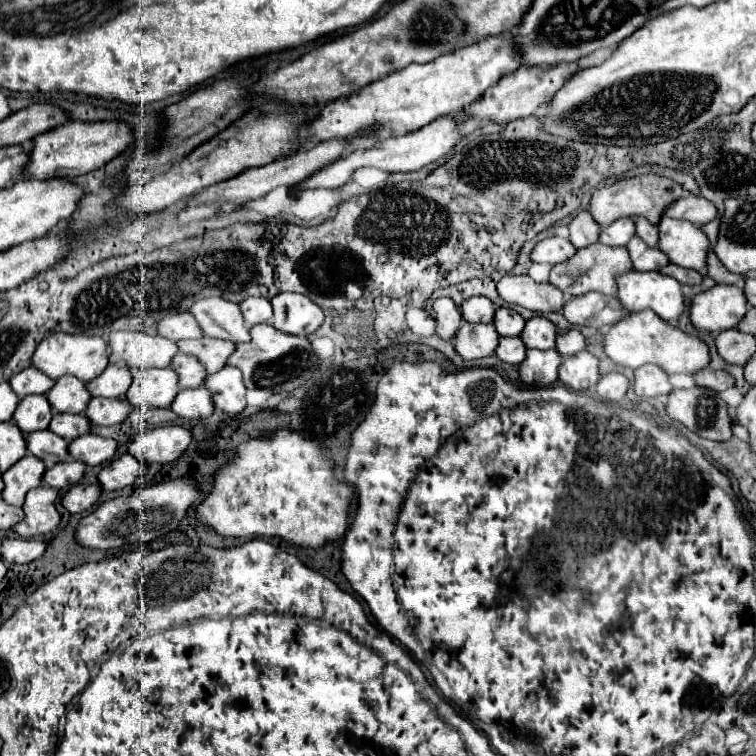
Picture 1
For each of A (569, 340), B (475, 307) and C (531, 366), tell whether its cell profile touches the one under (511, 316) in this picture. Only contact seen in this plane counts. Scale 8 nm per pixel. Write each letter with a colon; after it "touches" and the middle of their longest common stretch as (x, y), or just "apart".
A: apart
B: touches (493, 315)
C: apart

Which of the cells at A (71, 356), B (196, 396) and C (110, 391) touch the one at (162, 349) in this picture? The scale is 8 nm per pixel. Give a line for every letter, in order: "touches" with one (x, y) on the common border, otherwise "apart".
A: touches (108, 351)
B: apart
C: touches (121, 365)

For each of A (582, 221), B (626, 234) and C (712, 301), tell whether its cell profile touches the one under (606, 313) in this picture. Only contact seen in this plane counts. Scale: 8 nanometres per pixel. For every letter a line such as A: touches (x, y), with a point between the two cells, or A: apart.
A: apart
B: apart
C: apart

